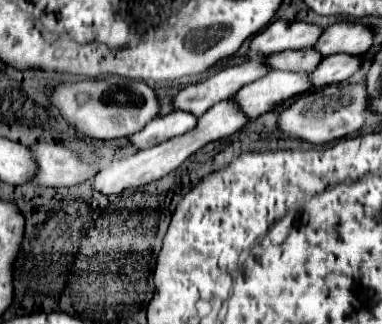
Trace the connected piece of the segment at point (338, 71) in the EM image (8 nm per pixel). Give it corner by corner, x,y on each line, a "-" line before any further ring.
330,55
320,61
320,65
308,73
310,85
314,89
342,83
360,67
360,57
352,55

